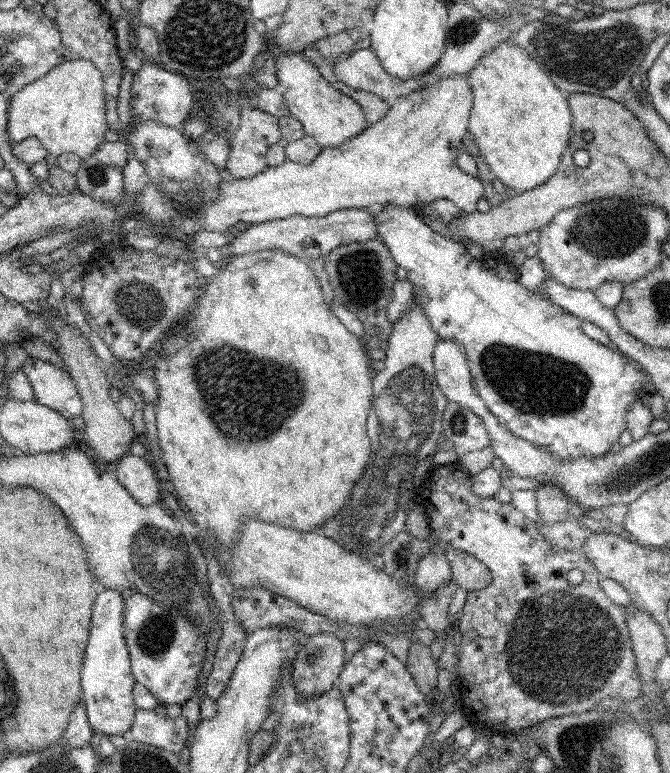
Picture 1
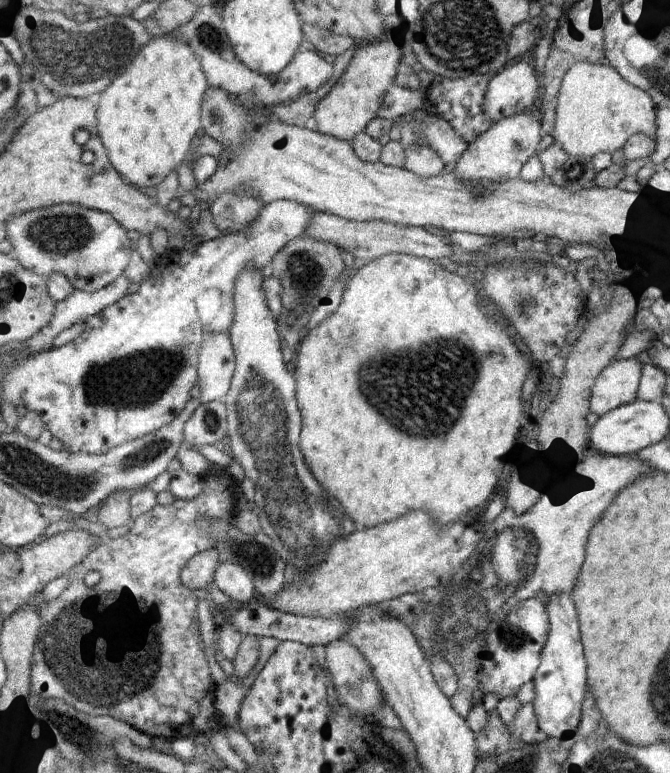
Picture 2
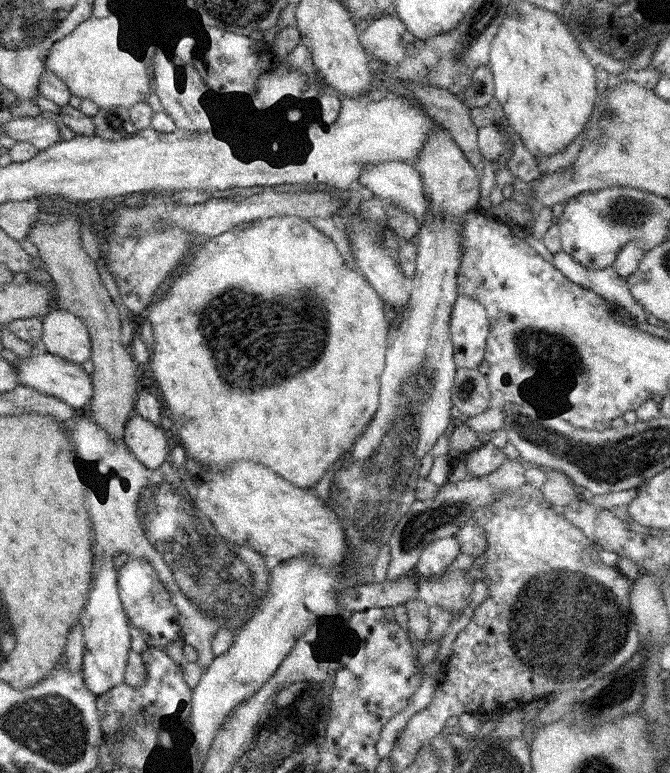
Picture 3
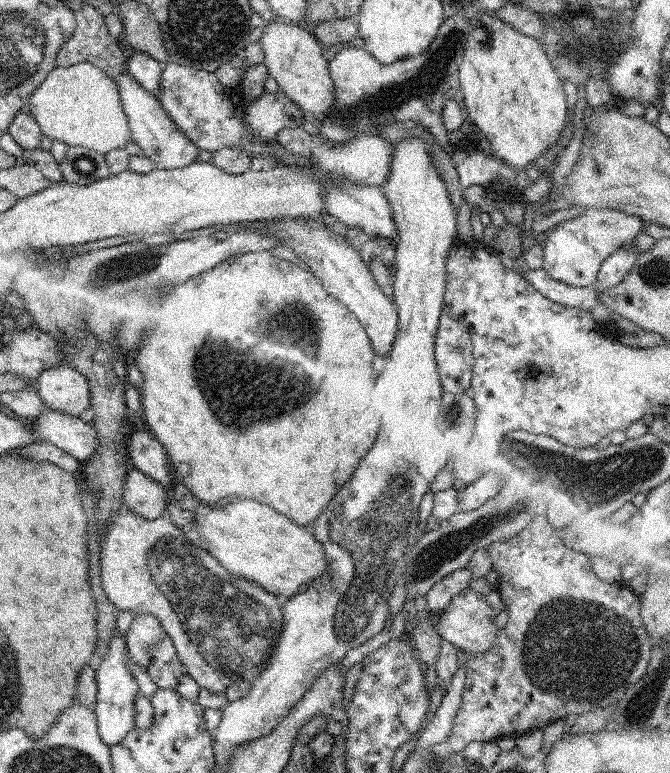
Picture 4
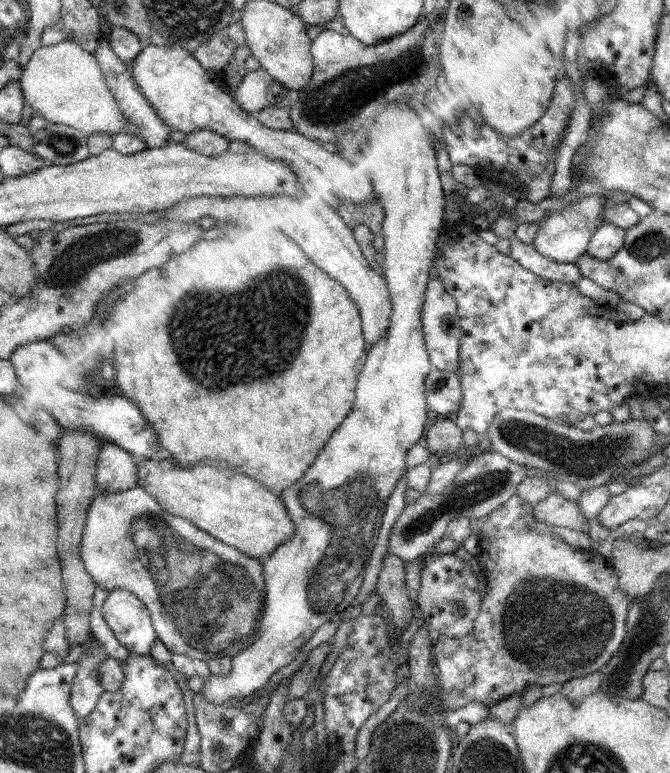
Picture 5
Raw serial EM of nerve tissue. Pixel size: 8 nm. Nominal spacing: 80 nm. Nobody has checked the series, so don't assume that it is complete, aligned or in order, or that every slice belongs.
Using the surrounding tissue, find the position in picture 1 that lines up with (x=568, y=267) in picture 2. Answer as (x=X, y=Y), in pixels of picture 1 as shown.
(x=101, y=267)

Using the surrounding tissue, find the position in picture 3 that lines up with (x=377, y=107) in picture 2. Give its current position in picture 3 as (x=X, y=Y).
(x=317, y=70)

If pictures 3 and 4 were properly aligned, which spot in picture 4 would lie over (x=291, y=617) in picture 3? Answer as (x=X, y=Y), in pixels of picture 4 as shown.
(x=300, y=657)

